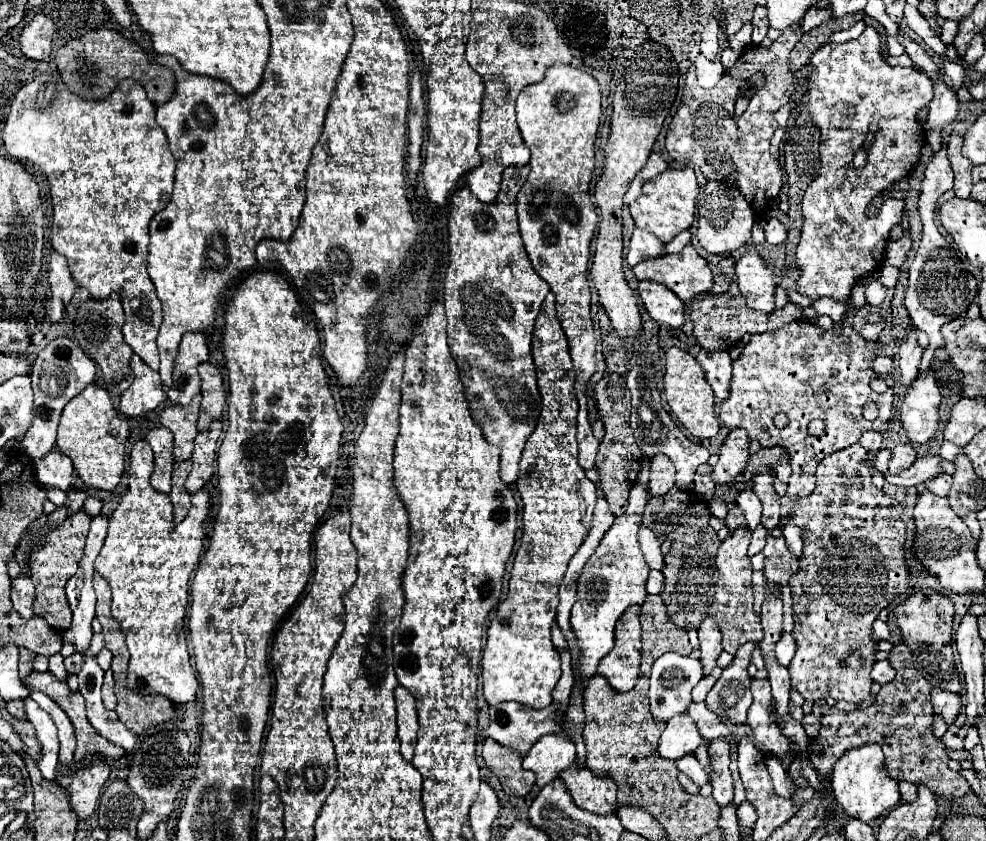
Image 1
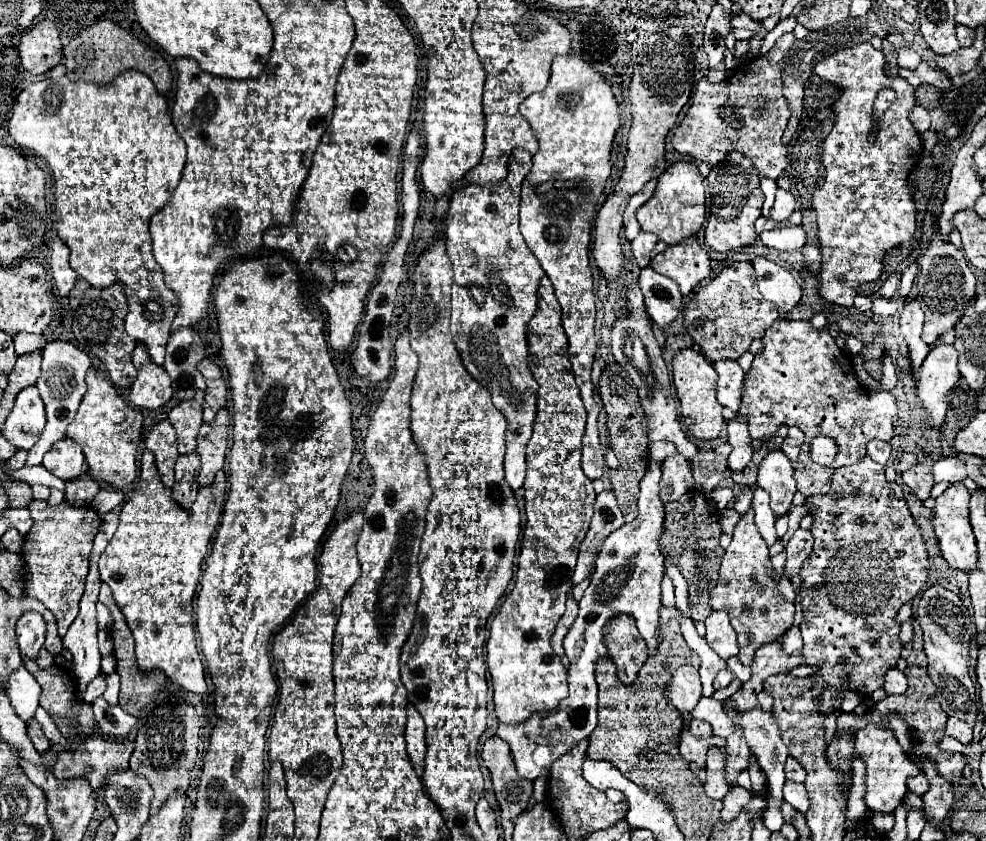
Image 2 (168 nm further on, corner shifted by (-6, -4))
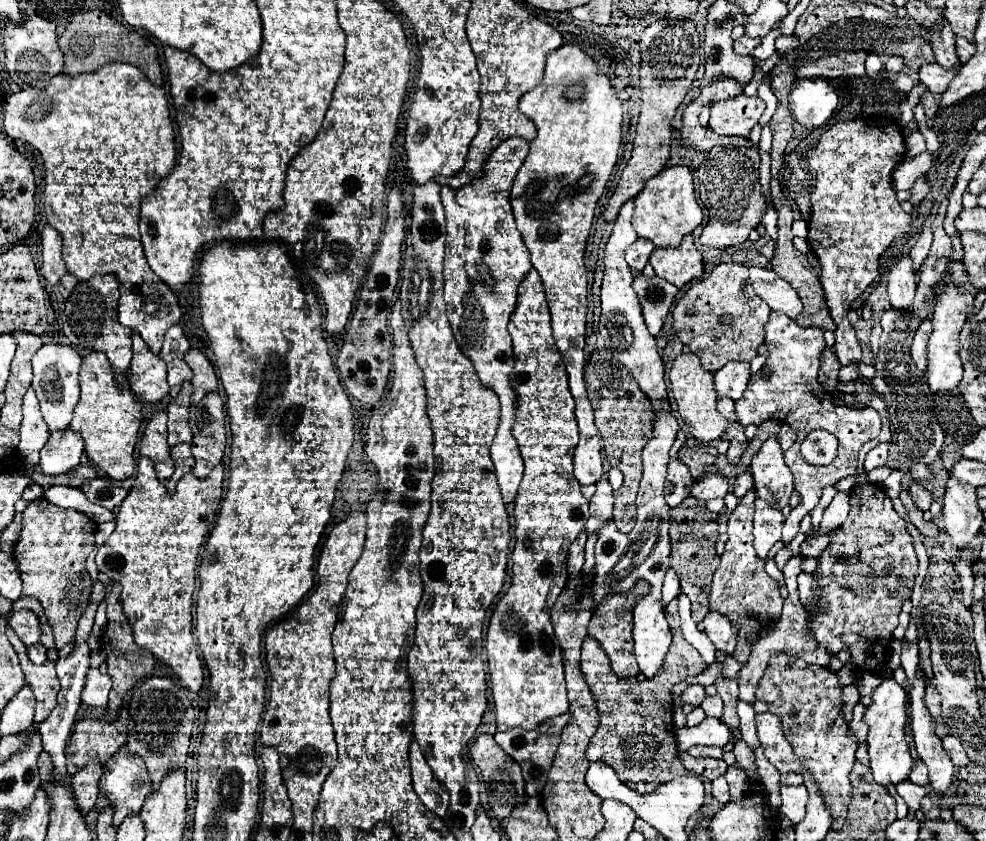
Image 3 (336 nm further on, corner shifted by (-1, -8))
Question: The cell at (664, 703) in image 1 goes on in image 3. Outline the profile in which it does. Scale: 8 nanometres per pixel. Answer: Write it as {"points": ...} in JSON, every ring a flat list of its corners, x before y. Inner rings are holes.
{"points":[[692,684,692,686,688,686,682,694,680,694,680,700,682,700,682,704,690,704,690,706,700,706,702,704,702,700,704,700,704,688,702,686,698,686,698,684]]}

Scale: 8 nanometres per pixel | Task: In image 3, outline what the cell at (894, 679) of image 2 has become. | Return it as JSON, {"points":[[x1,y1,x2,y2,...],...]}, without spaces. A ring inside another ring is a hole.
{"points":[[894,678,884,680,872,694,872,704,866,708,864,722,868,724,868,754,870,754,870,770,874,774,874,782,888,788,896,786,902,780,908,780,912,772,914,760,910,756,910,748,904,740,904,724,906,724,906,692]]}

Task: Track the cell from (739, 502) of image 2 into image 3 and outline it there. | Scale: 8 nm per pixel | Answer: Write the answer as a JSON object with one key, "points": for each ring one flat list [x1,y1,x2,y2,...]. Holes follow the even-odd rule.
{"points":[[744,472,744,474,740,474,738,478,736,478,736,482,734,482,734,494,738,496,738,498,742,498,746,492,750,492,752,490,752,474,750,472]]}

